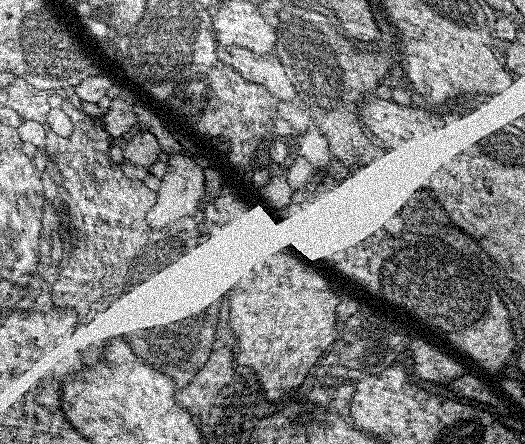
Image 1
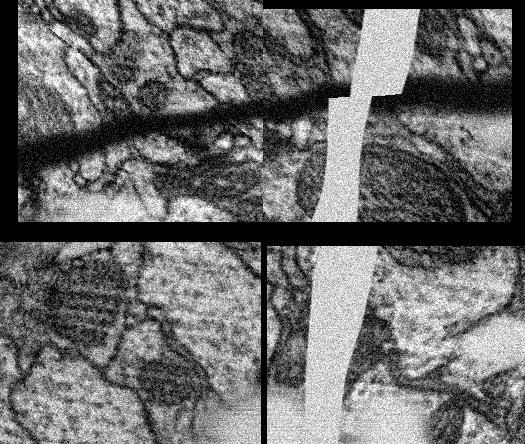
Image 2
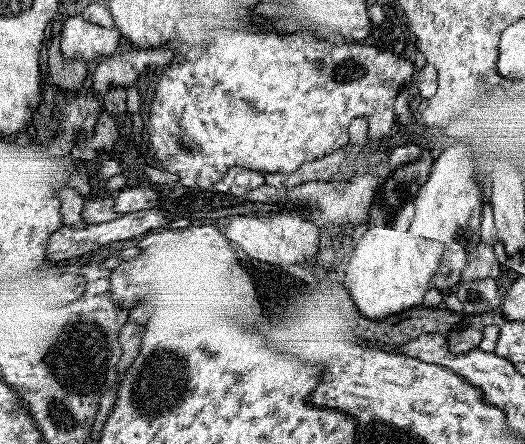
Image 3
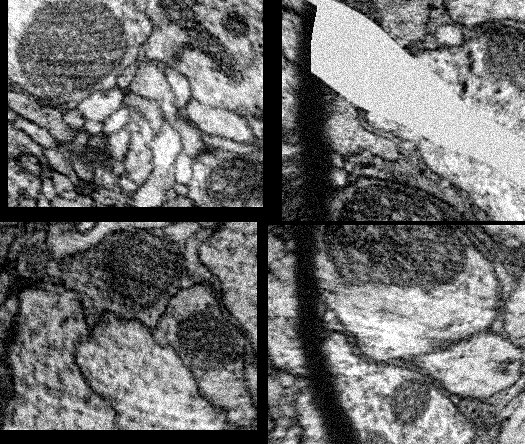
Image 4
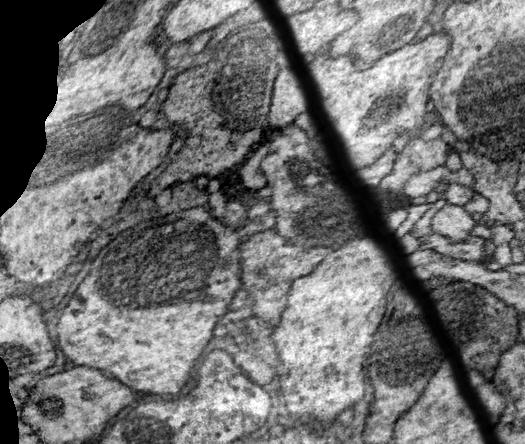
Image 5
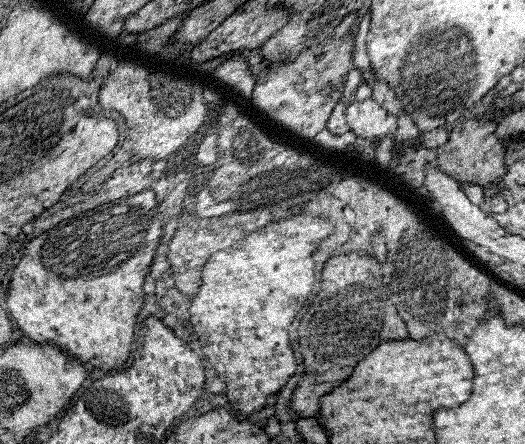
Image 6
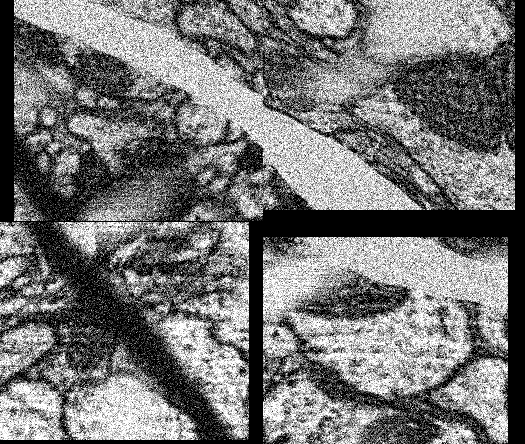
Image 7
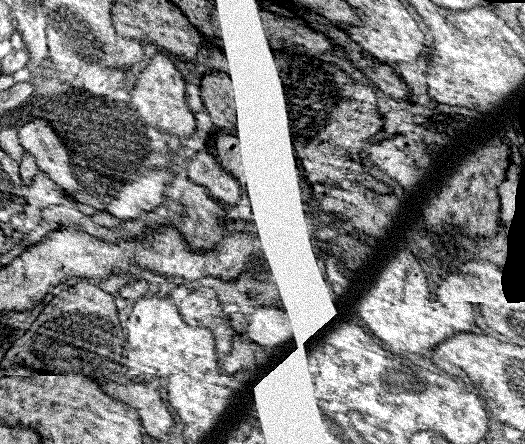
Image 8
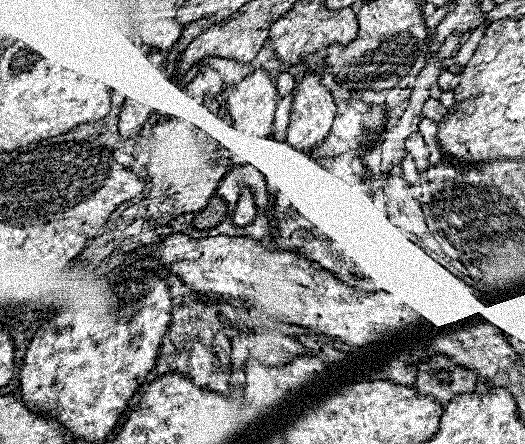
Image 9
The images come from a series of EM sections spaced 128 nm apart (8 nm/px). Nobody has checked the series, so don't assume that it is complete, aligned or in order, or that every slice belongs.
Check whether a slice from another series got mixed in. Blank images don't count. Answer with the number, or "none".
3

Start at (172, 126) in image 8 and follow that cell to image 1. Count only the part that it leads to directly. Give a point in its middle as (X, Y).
(238, 21)

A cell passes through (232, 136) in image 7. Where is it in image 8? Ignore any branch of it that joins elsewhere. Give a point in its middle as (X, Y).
(196, 103)

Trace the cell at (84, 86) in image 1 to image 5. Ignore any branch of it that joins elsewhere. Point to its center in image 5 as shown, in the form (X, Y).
(494, 179)

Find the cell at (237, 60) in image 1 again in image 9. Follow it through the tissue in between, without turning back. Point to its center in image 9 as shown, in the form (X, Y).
(253, 107)

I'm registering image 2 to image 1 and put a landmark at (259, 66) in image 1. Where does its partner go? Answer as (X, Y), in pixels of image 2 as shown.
(216, 81)

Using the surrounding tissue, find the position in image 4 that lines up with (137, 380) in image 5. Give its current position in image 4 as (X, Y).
(422, 349)

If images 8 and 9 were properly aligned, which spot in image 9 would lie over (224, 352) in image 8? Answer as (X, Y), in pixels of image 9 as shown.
(225, 383)

